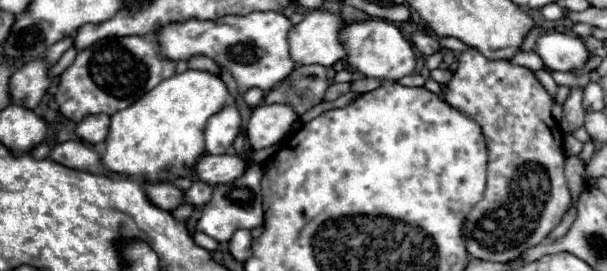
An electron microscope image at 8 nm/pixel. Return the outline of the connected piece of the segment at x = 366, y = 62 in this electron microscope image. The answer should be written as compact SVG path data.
M362 21L350 23L342 29L342 43L346 47L346 61L360 71L364 77L376 77L382 81L398 81L416 67L416 55L406 37L402 37L400 29L388 21Z

